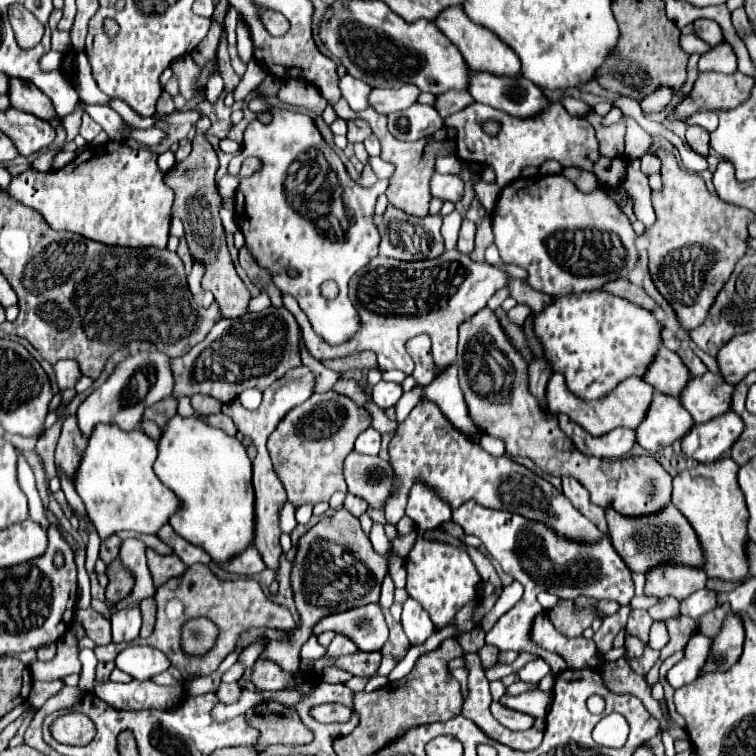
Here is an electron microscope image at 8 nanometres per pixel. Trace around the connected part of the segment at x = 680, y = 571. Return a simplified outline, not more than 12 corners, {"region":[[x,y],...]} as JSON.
{"region":[[689,565],[653,567],[645,597],[677,601],[703,589],[705,571]]}

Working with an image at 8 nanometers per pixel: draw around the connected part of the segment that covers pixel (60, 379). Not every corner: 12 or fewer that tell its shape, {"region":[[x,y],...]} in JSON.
{"region":[[71,359],[53,365],[61,391],[75,387],[77,363]]}

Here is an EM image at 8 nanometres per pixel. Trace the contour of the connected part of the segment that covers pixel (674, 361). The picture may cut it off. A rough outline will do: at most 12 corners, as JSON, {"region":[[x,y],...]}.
{"region":[[661,347],[643,381],[677,397],[689,371],[677,353]]}

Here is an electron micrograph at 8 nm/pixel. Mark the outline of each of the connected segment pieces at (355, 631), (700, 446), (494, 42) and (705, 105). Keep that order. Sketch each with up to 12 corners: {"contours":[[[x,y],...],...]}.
{"contours":[[[377,603],[319,619],[323,631],[347,635],[359,651],[381,651],[389,637]],[[727,411],[693,425],[681,449],[699,463],[729,453],[741,419]],[[459,5],[435,25],[475,71],[517,75],[521,61]],[[699,73],[693,91],[667,115],[727,111],[747,101],[755,79]]]}

